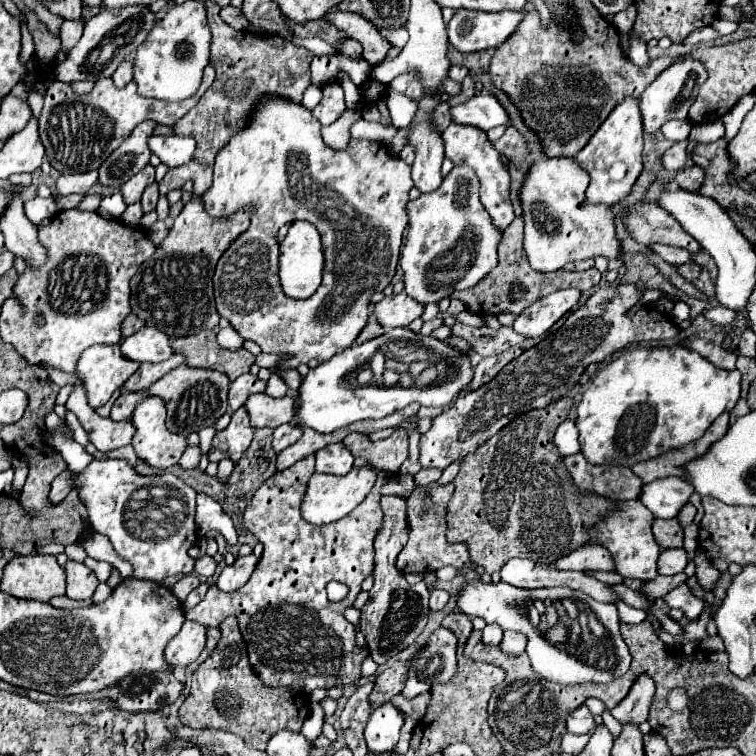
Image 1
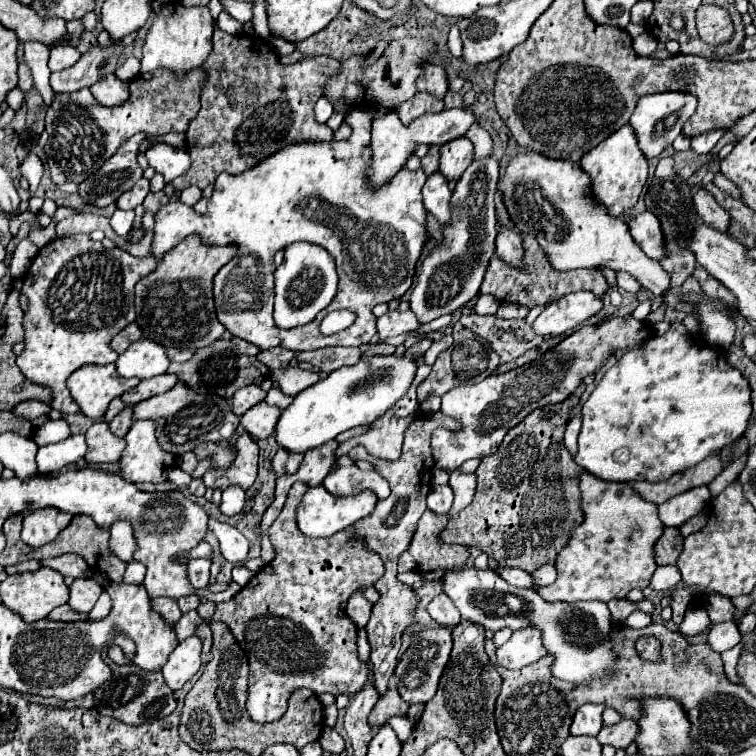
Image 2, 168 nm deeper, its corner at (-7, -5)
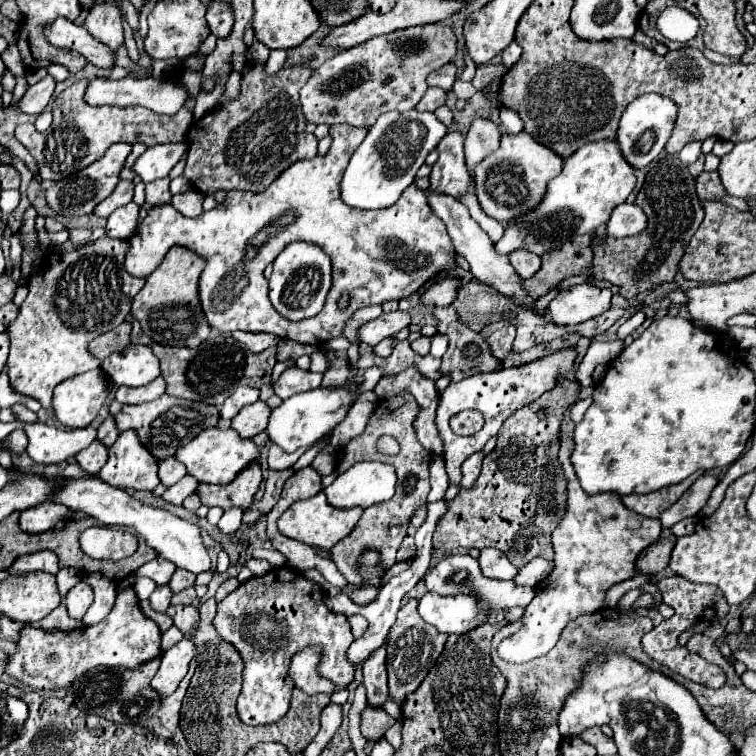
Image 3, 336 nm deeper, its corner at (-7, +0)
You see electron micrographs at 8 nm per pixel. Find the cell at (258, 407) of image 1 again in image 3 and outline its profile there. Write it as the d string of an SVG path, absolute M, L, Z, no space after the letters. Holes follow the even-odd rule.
M256 401L256 403L240 409L240 413L232 419L232 429L240 437L252 439L254 435L258 435L266 429L268 417L270 417L270 407L264 401Z

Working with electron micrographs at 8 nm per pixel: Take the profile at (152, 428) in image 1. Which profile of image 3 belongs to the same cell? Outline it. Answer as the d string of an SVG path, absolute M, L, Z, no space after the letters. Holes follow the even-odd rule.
M124 431L110 447L108 463L98 473L112 487L152 491L158 483L158 459L140 443L136 431Z

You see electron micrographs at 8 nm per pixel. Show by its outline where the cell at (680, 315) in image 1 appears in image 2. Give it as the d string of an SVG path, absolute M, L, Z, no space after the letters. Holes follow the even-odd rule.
M674 322L664 336L652 336L642 346L626 350L594 388L582 414L582 432L574 456L580 468L608 482L660 482L696 466L746 432L752 414L750 386L748 380L728 364L722 352L694 342L684 324Z

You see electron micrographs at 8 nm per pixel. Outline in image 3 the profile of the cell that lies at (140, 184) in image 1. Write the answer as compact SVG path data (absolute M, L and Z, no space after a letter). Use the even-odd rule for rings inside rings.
M120 181L118 187L116 187L116 191L110 197L106 197L102 203L96 205L94 213L98 217L108 217L114 209L130 203L132 197L134 197L134 181Z

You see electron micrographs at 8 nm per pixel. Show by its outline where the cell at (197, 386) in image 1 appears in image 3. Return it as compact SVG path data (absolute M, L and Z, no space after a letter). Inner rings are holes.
M164 393L164 395L160 395L160 399L154 399L148 403L124 405L120 409L120 413L116 415L118 429L120 431L136 429L144 447L148 447L148 451L152 451L152 455L156 455L156 459L160 459L160 461L174 457L176 451L182 445L186 445L188 441L192 441L200 431L218 427L218 421L220 421L220 411L214 405L206 405L206 403L198 403L198 401L190 401L190 399L178 399L168 393Z

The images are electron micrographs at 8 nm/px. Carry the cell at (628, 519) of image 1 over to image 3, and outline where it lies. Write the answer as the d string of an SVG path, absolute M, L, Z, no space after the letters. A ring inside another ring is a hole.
M560 433L560 463L568 477L568 507L560 525L552 533L554 545L554 571L550 577L536 587L536 597L522 615L522 627L506 637L500 647L500 659L508 663L528 663L546 655L556 643L562 629L584 613L598 611L604 607L606 591L626 579L638 575L636 559L640 551L656 543L662 531L660 519L644 517L624 507L618 493L588 495L576 477L570 461L572 439Z

